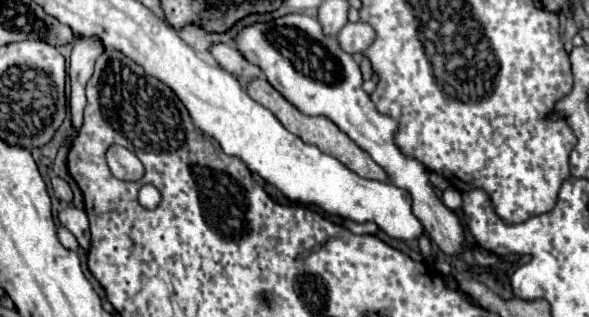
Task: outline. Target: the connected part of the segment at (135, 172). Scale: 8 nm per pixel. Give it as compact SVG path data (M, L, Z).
M113 145L106 152L107 164L112 175L122 181L140 181L144 177L144 165L128 149Z

